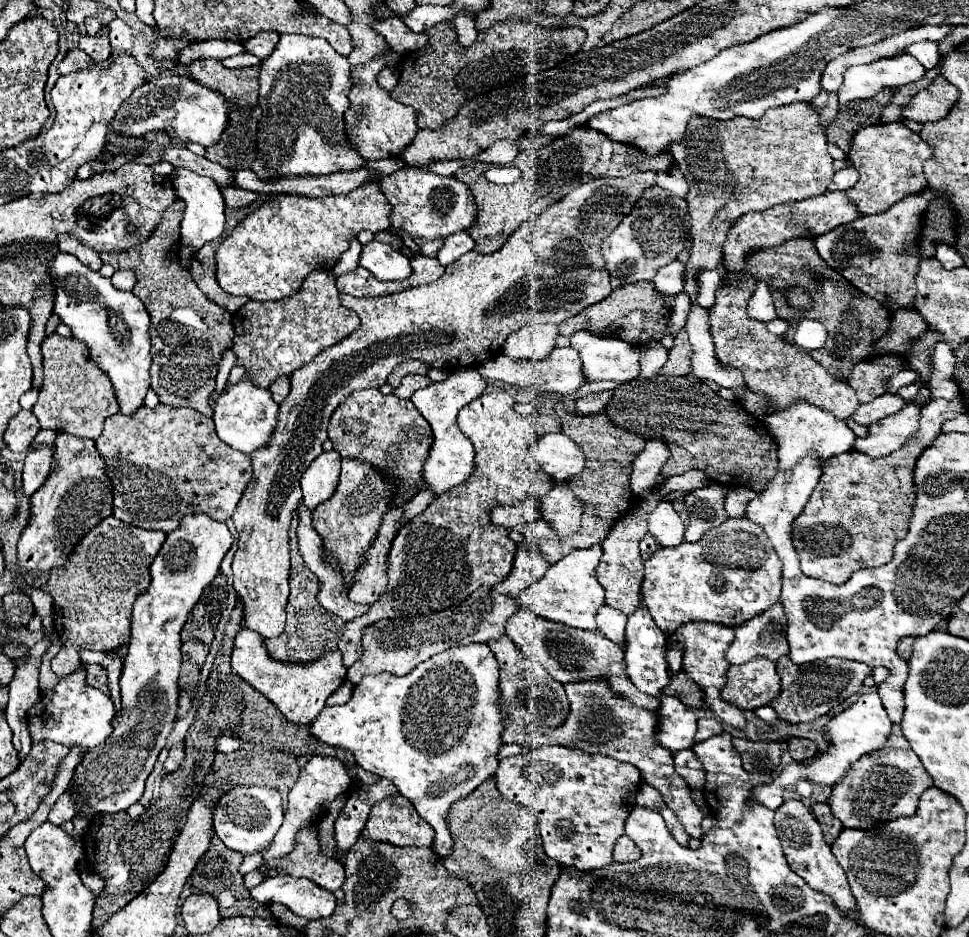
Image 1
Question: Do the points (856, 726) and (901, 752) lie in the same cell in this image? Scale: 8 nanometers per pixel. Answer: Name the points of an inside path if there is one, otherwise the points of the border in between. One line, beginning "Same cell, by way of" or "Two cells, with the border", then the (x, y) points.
Two cells, with the border (840, 780), (840, 778), (847, 774), (848, 768), (856, 760), (884, 746), (888, 741), (888, 736), (891, 734), (893, 723)

